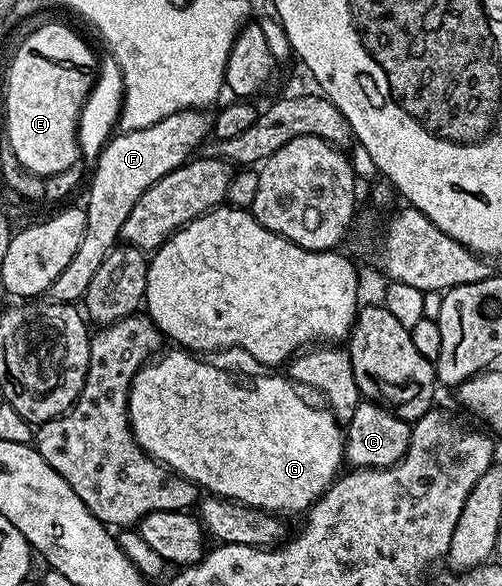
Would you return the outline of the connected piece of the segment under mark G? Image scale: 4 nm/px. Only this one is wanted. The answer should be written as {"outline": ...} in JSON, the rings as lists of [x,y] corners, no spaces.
{"outline":[[[184,348],[172,349],[169,351],[166,349],[160,356],[146,362],[138,374],[133,377],[133,383],[129,389],[129,423],[138,444],[158,464],[168,466],[174,474],[180,474],[182,478],[191,480],[202,491],[208,492],[210,495],[229,498],[233,502],[242,502],[244,506],[268,510],[270,514],[278,516],[290,516],[289,514],[297,514],[300,510],[301,513],[308,511],[309,507],[329,489],[345,462],[345,435],[342,423],[338,422],[328,409],[322,408],[320,405],[318,405],[319,407],[312,406],[296,390],[298,387],[288,377],[280,378],[277,372],[261,372],[265,374],[253,374],[250,378],[236,378],[235,375],[228,374],[223,367],[216,366],[213,362],[204,362],[201,359],[204,357],[198,356],[196,353]]]}

